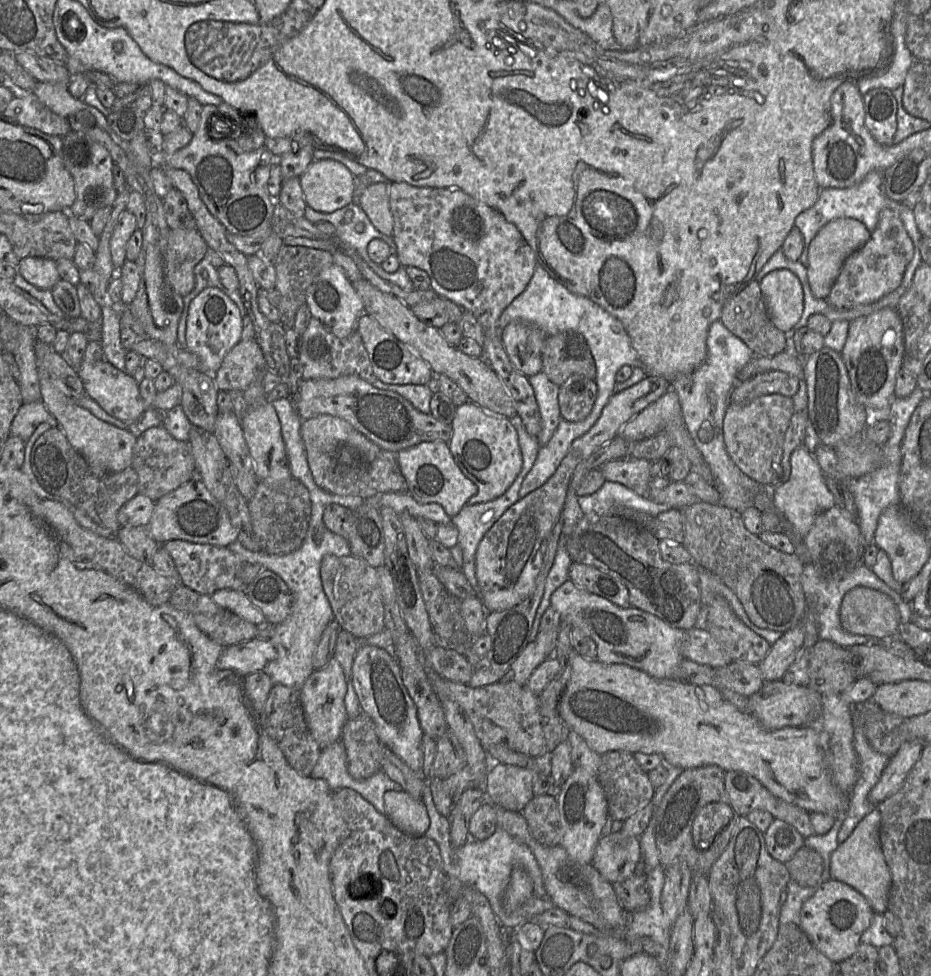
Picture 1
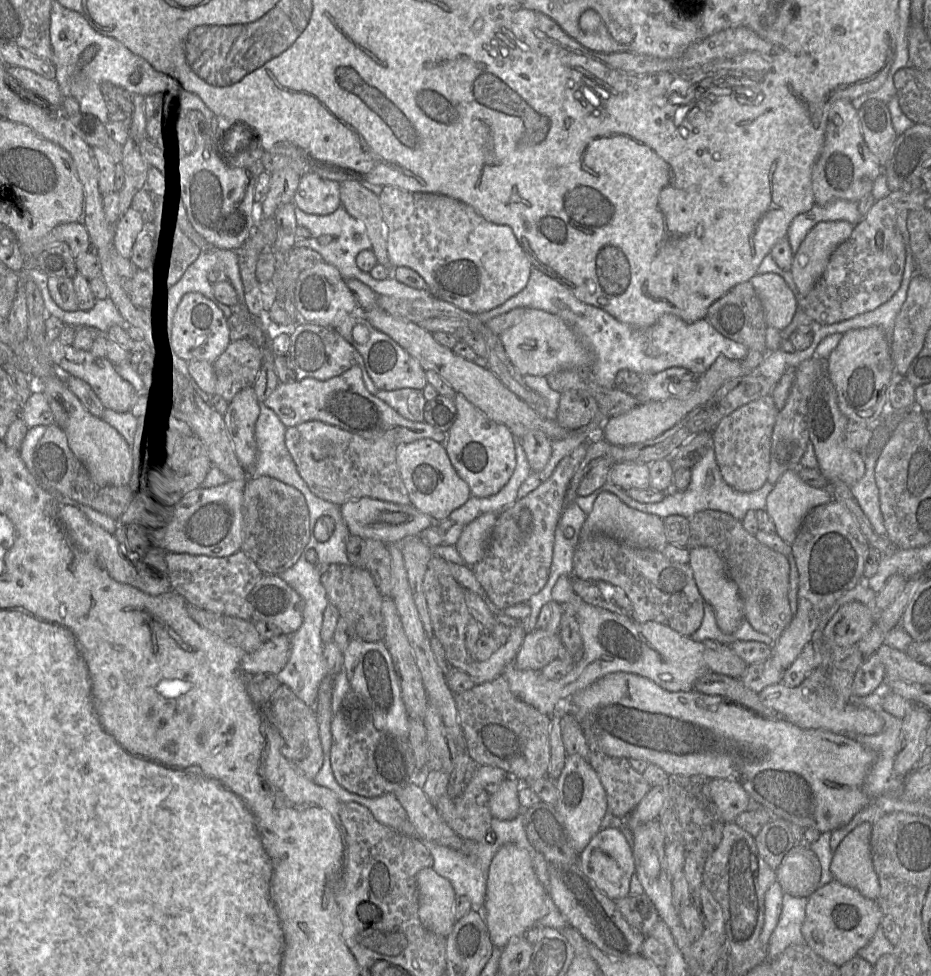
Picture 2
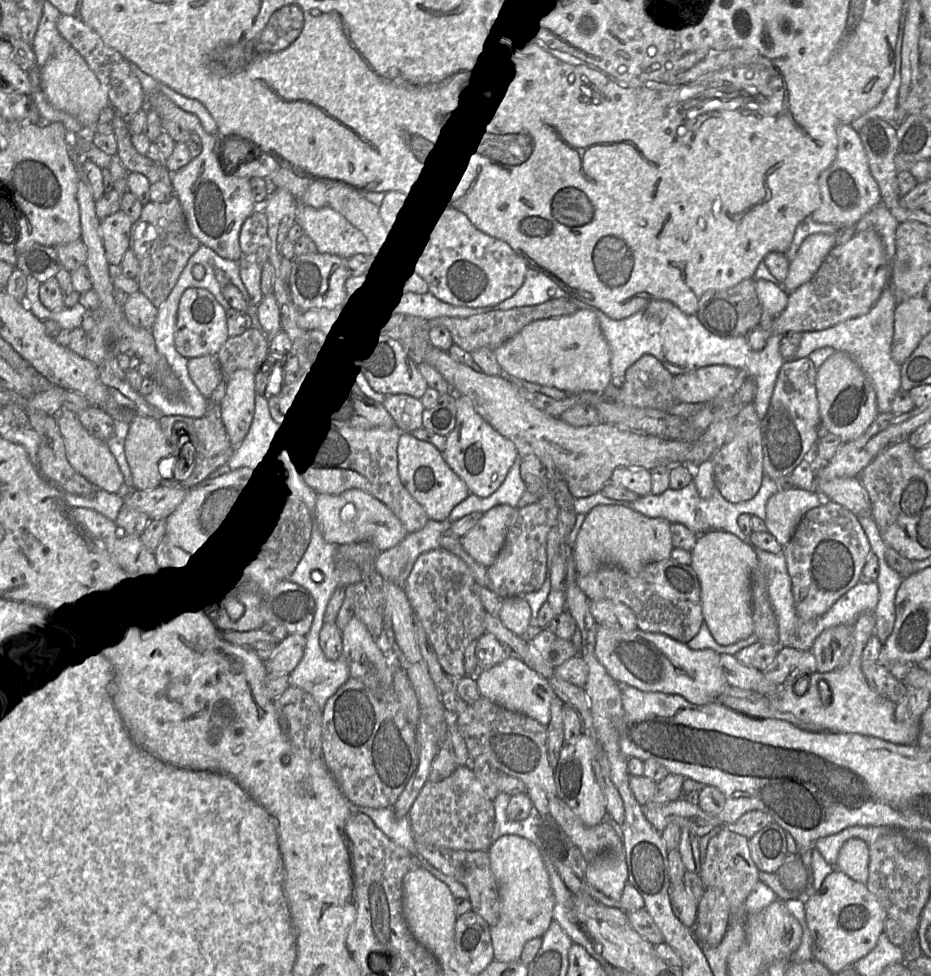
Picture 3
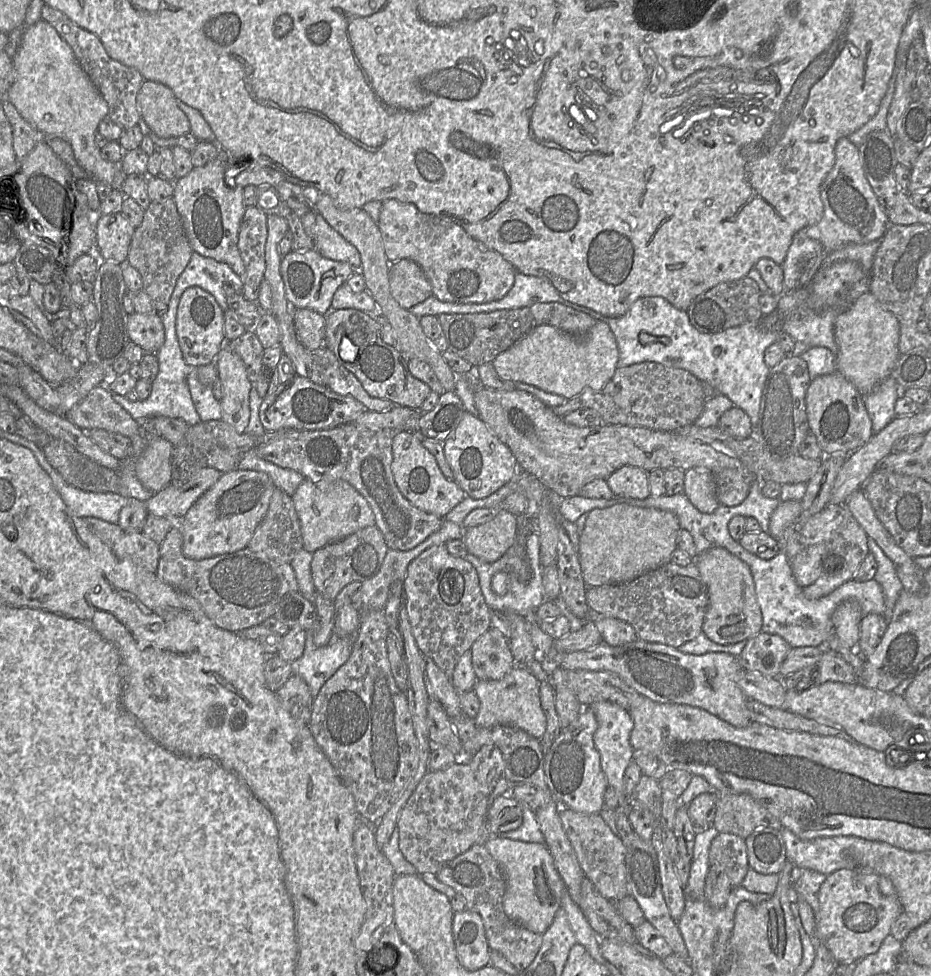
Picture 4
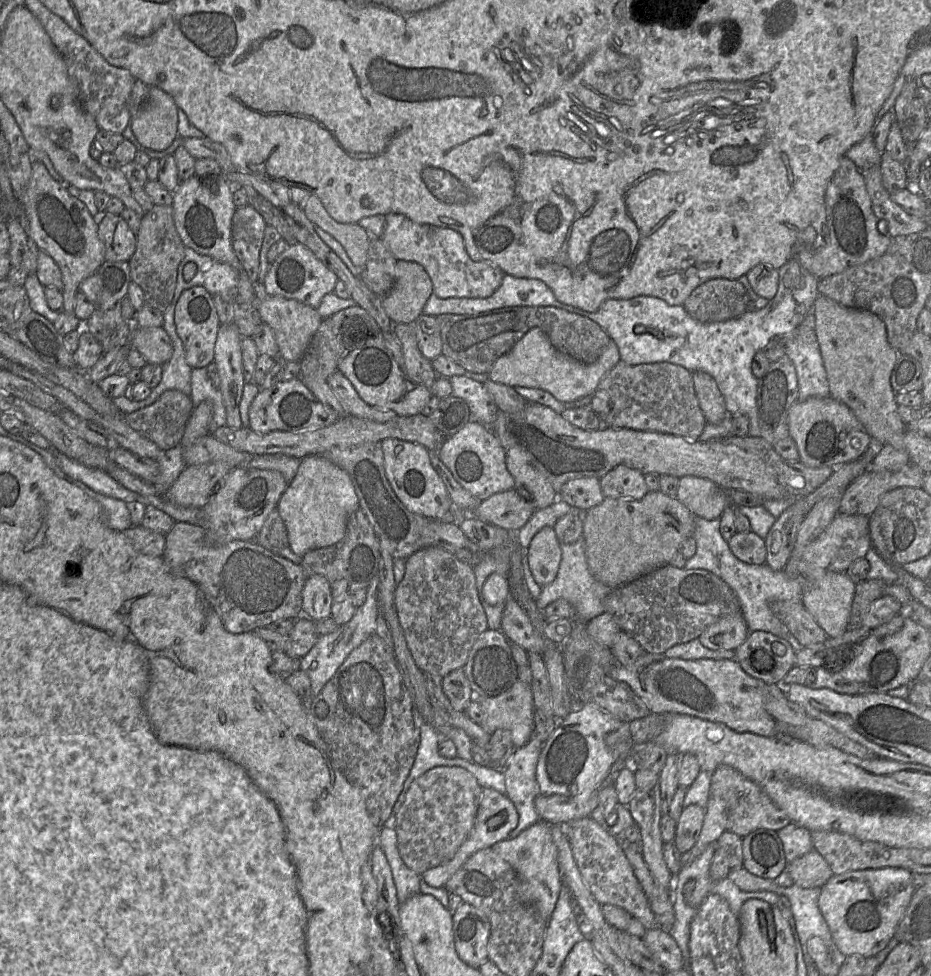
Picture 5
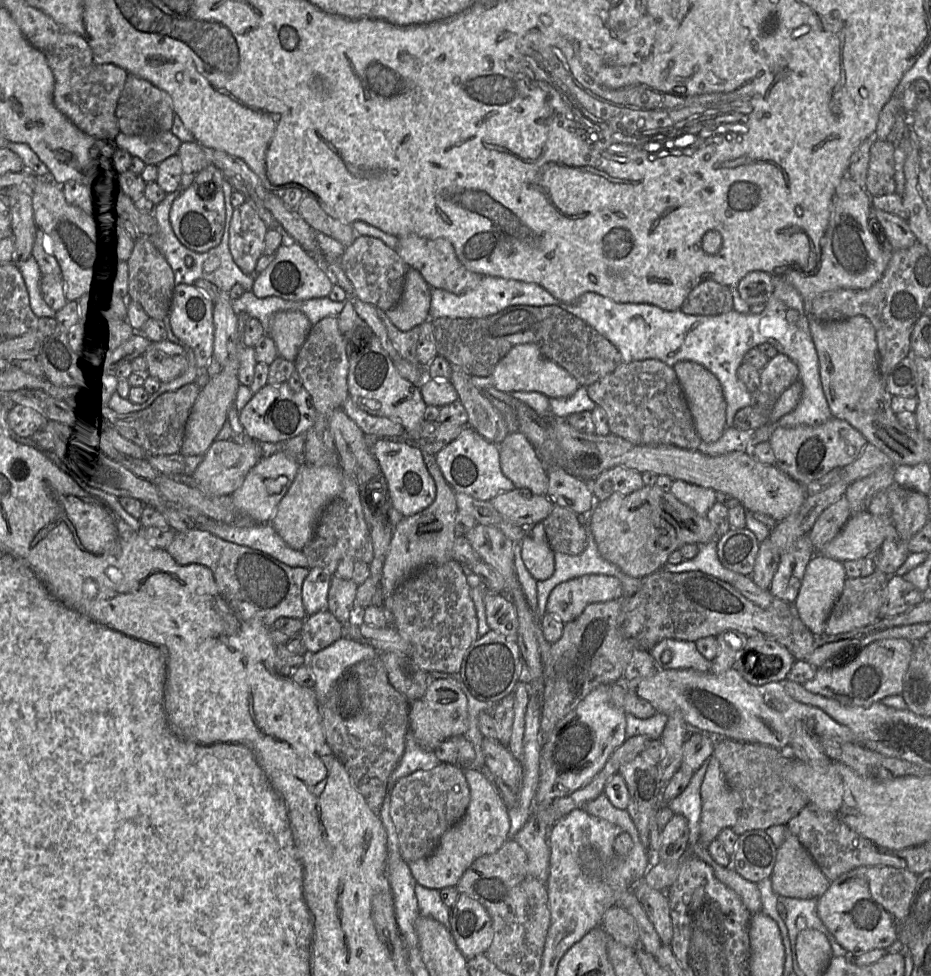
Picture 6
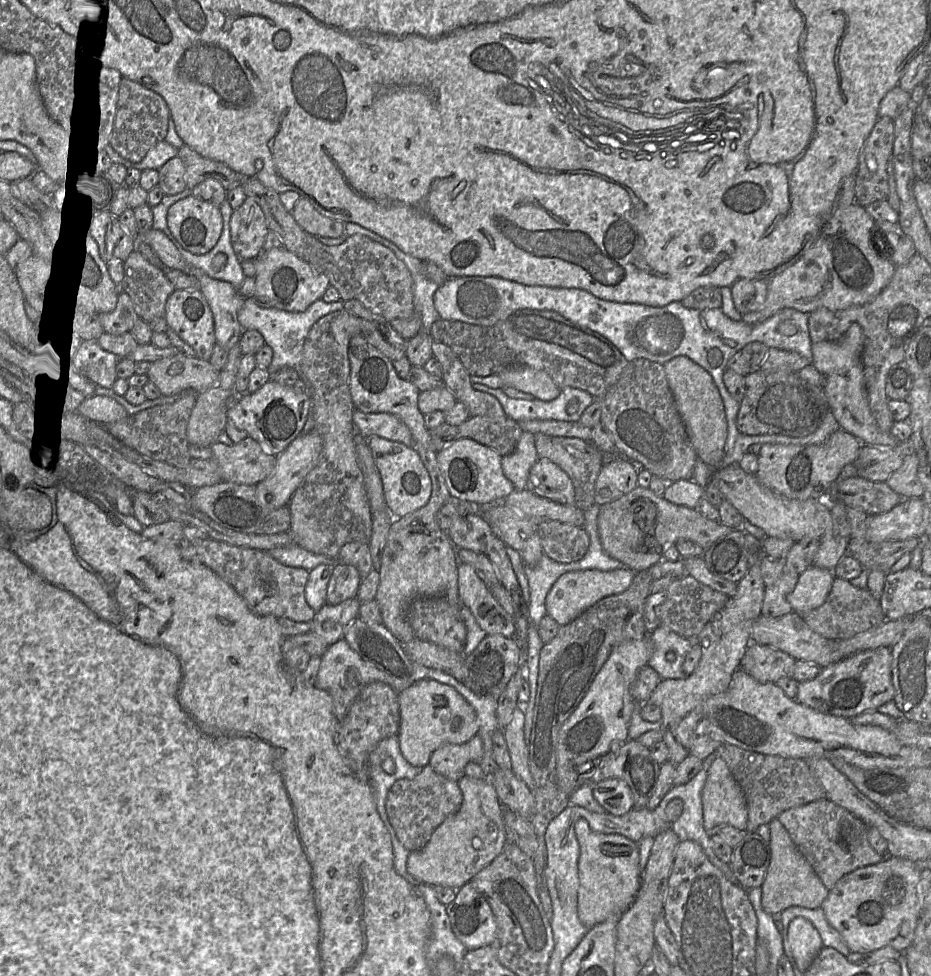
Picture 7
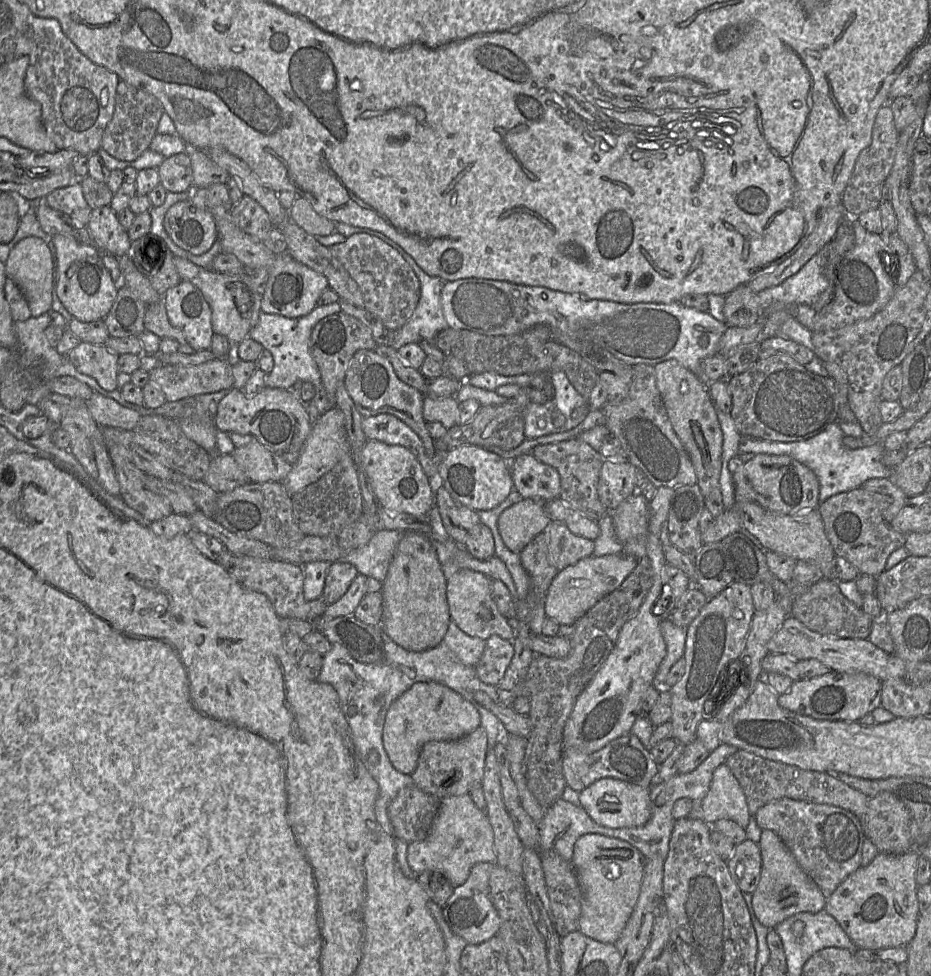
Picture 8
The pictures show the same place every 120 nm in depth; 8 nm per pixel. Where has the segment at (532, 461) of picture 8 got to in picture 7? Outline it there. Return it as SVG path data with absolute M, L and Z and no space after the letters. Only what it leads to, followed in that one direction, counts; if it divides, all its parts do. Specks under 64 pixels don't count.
M539 458L530 470L529 487L542 497L574 505L575 491L568 474L546 458Z

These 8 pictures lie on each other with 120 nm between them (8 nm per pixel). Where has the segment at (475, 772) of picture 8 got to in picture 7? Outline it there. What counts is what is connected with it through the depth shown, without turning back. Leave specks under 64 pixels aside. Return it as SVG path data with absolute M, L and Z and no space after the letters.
M477 734L462 744L443 744L438 747L429 759L429 765L438 774L454 780L459 781L465 775L465 766L469 762L479 762L483 756L483 742Z

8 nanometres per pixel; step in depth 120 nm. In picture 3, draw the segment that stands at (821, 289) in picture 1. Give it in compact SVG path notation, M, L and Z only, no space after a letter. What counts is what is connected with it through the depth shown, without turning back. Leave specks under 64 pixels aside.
M816 233L806 237L796 256L790 261L788 275L782 283L783 288L791 293L808 282L835 244L834 234Z

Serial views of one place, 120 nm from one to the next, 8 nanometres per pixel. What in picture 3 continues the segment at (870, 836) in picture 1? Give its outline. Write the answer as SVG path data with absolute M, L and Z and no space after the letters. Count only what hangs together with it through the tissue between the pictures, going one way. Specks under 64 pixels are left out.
M852 838L841 847L835 869L854 881L867 884L869 861L870 846L859 838Z

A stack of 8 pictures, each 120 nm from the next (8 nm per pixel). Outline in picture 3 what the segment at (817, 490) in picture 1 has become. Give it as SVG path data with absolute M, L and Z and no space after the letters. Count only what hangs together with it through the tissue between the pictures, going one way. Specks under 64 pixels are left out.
M796 487L779 490L766 504L767 531L785 547L803 516L824 501L824 497L817 490L808 491Z

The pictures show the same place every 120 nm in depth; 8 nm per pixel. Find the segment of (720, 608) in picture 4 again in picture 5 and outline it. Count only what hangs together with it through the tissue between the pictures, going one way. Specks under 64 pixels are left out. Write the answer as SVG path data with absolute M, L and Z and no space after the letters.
M742 613L721 618L708 626L698 638L710 650L736 650L743 644L750 631Z

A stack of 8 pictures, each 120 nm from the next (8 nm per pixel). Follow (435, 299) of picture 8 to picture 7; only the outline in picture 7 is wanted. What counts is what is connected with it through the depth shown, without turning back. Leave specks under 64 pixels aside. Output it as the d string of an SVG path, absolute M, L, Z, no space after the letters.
M346 222L344 235L347 237L360 234L381 243L391 249L402 260L411 272L414 281L413 305L415 313L421 317L423 330L430 332L432 325L440 318L435 308L434 295L440 285L428 279L422 273L422 261L402 251L396 244L379 234L360 226L357 223Z

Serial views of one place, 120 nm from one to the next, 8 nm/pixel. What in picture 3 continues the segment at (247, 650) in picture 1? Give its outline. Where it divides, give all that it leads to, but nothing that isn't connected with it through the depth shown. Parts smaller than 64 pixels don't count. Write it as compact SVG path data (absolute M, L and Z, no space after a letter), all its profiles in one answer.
M287 633L287 635L276 644L270 657L265 660L267 672L290 673L302 658L305 644L305 635Z

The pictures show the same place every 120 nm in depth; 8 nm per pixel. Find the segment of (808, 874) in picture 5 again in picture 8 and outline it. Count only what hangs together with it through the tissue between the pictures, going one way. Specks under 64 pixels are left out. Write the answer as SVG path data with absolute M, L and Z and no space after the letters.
M762 830L758 843L762 857L759 884L752 893L752 906L759 922L774 929L785 919L800 913L818 913L826 905L826 898L814 881L802 870L781 838L772 830Z

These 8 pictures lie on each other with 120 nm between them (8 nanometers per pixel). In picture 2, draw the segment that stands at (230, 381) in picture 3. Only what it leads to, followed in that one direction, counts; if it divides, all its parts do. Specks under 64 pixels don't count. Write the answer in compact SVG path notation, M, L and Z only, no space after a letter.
M250 386L235 395L223 414L236 457L246 469L252 468L257 457L255 424L259 413L259 400Z

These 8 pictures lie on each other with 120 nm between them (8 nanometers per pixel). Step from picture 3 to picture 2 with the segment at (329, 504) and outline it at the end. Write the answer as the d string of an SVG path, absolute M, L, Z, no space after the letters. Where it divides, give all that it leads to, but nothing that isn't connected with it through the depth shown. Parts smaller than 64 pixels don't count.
M372 497L351 499L340 505L341 515L349 533L363 539L376 539L384 544L400 543L406 537L419 535L424 529L438 522L428 514L422 513L412 504L397 504Z

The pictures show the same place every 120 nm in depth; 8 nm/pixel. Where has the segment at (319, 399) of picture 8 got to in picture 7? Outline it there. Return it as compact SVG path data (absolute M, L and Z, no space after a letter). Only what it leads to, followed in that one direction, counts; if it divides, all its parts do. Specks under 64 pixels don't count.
M247 298L238 312L238 320L243 330L260 332L264 337L265 344L272 348L273 358L267 368L270 375L275 374L283 367L291 367L297 370L300 377L300 362L304 342L311 328L323 316L342 309L344 309L344 301L341 299L331 303L319 299L303 312L289 312L277 308L263 308L253 298Z

